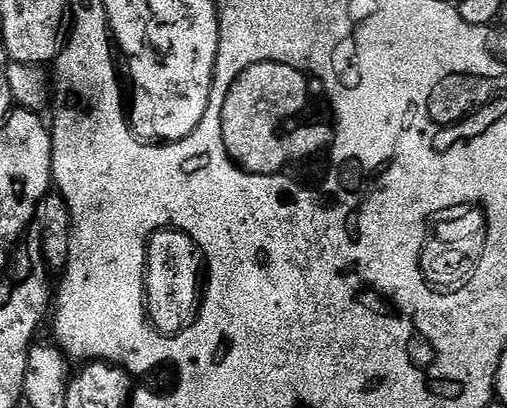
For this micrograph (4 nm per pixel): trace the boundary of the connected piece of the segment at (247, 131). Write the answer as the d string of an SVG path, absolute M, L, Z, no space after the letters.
M273 61L249 65L245 73L235 77L235 83L229 89L229 97L225 97L225 105L219 112L219 118L213 121L213 137L218 144L224 146L230 162L234 163L237 151L247 151L253 143L273 143L273 136L281 133L282 123L306 109L307 82L308 76L293 65Z

